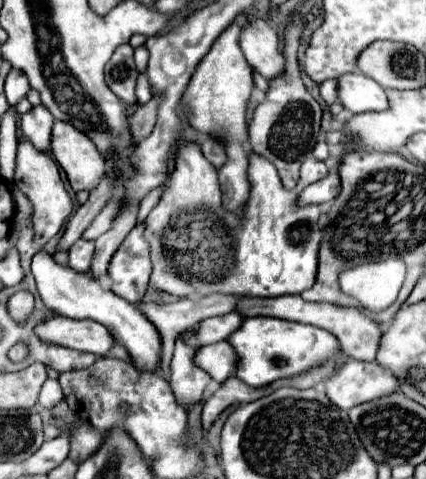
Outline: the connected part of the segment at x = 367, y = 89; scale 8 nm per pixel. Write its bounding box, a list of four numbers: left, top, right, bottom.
[339,73,389,115]

